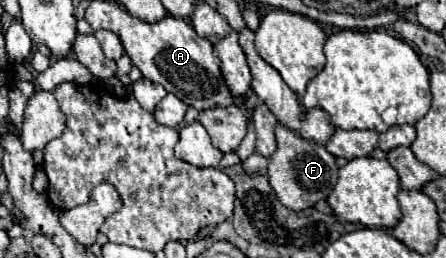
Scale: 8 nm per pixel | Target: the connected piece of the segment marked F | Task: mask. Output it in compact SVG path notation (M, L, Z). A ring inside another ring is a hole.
M282 124L276 126L276 140L278 140L278 150L270 156L268 176L280 202L286 208L298 212L312 208L318 200L326 200L338 182L336 158L324 146L298 138L292 130L288 130Z

